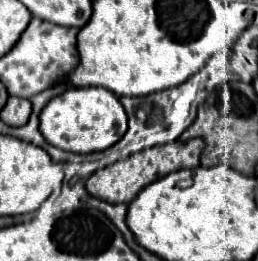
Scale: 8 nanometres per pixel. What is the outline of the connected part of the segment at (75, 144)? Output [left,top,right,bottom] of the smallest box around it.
[40,88,126,152]

